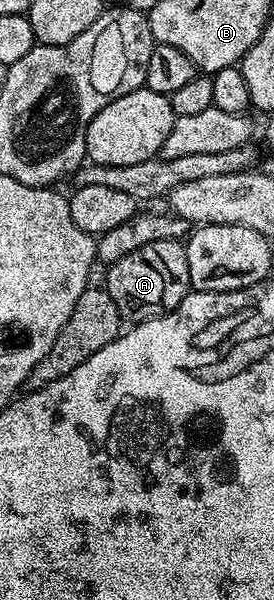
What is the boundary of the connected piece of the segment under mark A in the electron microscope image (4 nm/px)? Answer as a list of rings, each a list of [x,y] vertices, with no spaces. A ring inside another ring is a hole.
[[[174,238],[145,244],[145,248],[137,248],[137,252],[129,252],[129,256],[121,256],[121,260],[110,263],[106,270],[105,288],[109,296],[113,296],[113,302],[124,319],[132,323],[159,318],[176,310],[181,300],[192,293],[187,248],[182,241]]]

